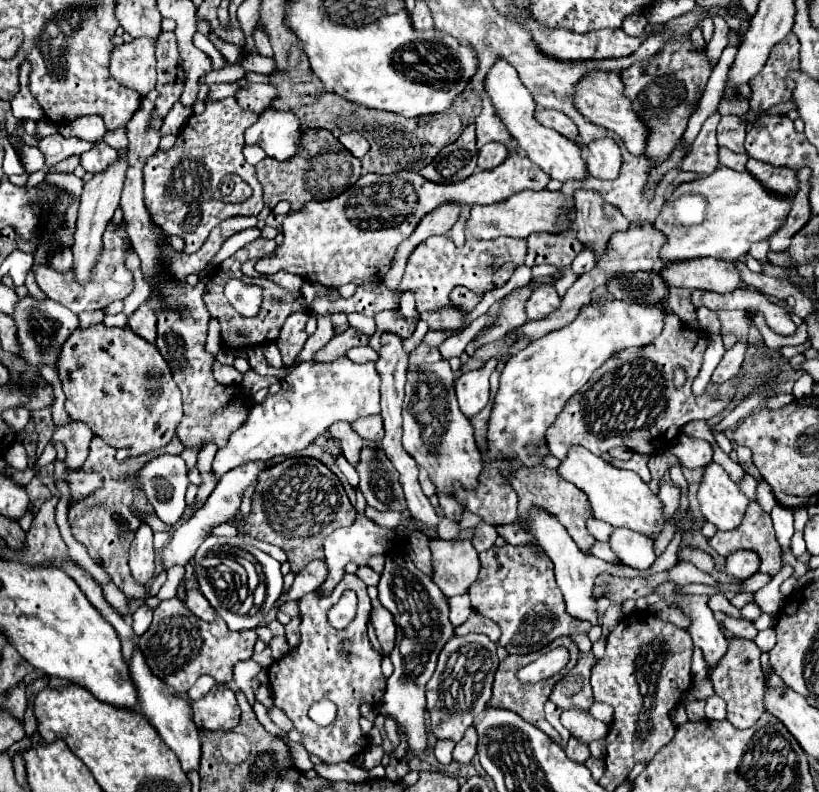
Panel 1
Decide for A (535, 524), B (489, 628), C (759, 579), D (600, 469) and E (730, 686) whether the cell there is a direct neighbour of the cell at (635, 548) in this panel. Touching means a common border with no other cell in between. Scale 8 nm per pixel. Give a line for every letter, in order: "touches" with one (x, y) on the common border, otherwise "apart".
A: touches (630, 566)
B: apart
C: apart
D: touches (635, 531)
E: apart

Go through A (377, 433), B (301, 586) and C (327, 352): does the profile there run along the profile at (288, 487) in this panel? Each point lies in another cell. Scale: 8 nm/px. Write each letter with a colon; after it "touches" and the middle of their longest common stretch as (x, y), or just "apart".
A: apart
B: touches (310, 562)
C: apart

